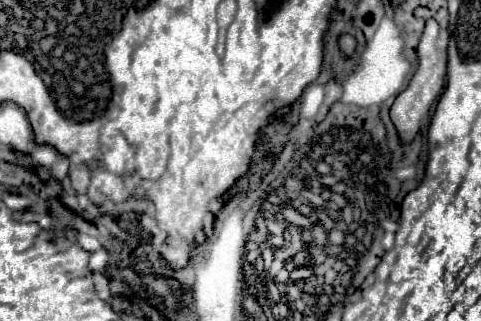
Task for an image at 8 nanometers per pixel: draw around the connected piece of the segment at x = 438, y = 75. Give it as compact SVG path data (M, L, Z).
M427 20L427 26L423 30L423 36L421 36L421 42L417 46L417 56L419 56L419 66L409 82L409 86L395 98L391 110L389 110L389 116L391 116L391 122L395 124L395 130L399 134L399 140L401 144L409 144L419 128L421 128L421 120L429 114L429 108L433 106L433 102L441 96L443 92L443 86L445 86L445 68L447 68L447 58L443 54L437 52L437 34L439 34L439 24L435 20Z

